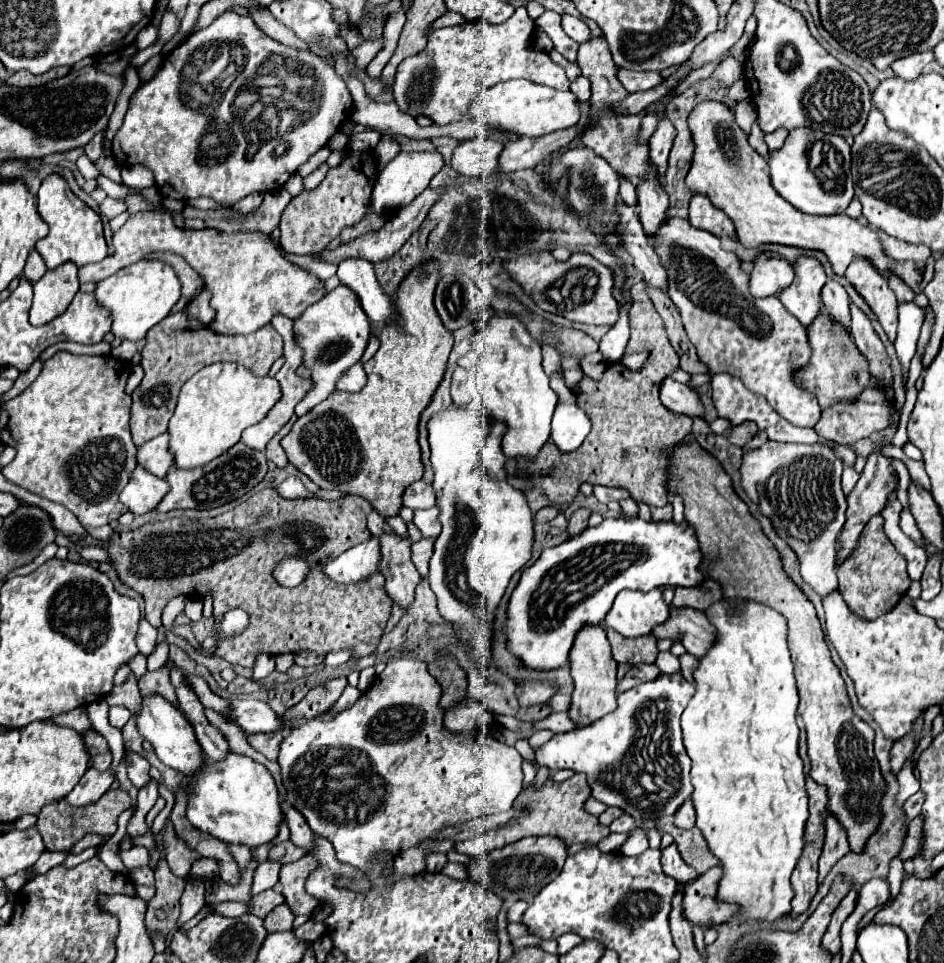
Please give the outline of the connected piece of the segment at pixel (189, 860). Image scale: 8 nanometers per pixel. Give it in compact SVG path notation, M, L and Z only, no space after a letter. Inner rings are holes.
M173 825L169 827L169 831L165 835L165 843L167 843L167 855L165 857L167 857L173 873L177 877L185 879L189 875L189 867L193 865L193 861L199 859L199 855L193 853L193 851L189 851L189 847L175 835Z

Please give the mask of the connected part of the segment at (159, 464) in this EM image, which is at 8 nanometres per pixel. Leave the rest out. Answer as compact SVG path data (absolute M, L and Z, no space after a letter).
M167 433L145 441L137 451L137 463L157 477L165 477L173 465L173 455L167 449Z

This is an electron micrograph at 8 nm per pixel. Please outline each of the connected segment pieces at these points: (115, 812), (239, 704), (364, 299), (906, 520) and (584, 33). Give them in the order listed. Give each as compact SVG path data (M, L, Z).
M109 789L99 801L85 805L85 807L71 807L67 805L63 799L45 805L45 809L41 809L41 813L37 815L37 831L43 837L43 843L49 851L63 851L63 849L71 849L77 841L81 841L87 833L97 833L97 835L113 835L117 831L117 817L121 811L129 809L131 801L129 795L121 789Z
M235 699L231 701L233 719L247 733L273 733L287 731L283 717L275 715L265 701L255 699Z
M347 257L337 265L337 277L353 289L373 323L391 323L397 319L391 299L381 291L373 265L361 257Z
M903 509L900 514L899 526L902 531L905 532L906 535L911 537L914 541L916 541L923 549L927 549L924 543L923 536L919 531L915 519L911 512Z
M561 15L561 25L563 25L565 33L577 43L583 43L585 39L591 37L591 31L589 31L587 23L577 19L577 17L573 17L573 15Z

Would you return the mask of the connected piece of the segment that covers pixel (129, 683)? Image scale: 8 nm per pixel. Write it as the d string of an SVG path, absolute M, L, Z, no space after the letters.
M131 673L123 685L115 685L109 691L109 695L105 697L105 701L109 705L123 705L131 713L135 713L139 709L139 705L141 705L141 695L139 695L139 687L137 687L135 675Z

